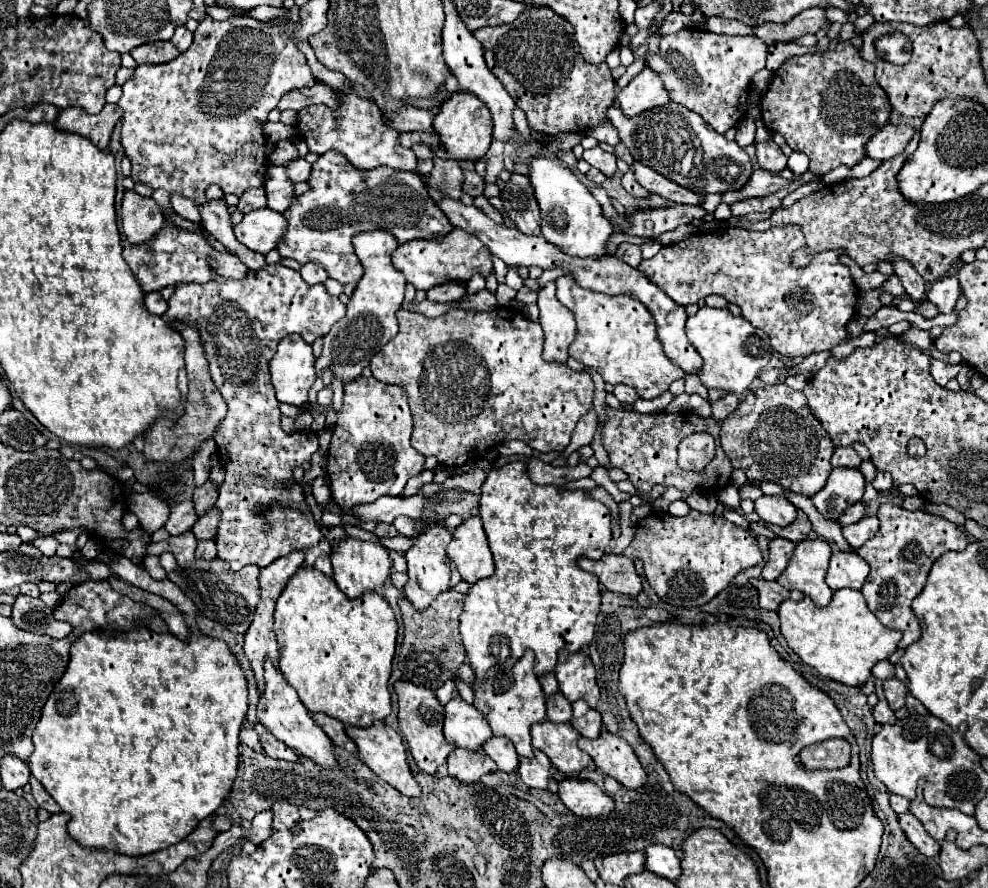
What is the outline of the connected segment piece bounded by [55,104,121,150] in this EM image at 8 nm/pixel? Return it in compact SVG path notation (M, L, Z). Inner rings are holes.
M105 104L99 114L87 114L77 106L63 108L57 116L57 130L75 132L79 136L89 138L97 148L107 148L111 132L121 118L121 110L117 104Z

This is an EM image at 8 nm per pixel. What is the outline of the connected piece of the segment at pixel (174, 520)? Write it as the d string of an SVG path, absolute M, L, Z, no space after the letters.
M179 502L171 508L169 520L165 522L163 528L169 532L169 536L179 536L179 534L191 530L195 520L197 520L197 516L195 516L193 502Z

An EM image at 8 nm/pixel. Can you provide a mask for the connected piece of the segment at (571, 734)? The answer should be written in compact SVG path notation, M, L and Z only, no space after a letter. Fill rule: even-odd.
M539 722L531 726L533 748L545 752L553 766L557 766L567 776L575 776L585 770L593 760L589 754L577 748L579 732L571 724Z

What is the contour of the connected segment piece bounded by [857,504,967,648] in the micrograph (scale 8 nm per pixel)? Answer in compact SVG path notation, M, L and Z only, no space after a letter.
M881 504L877 518L879 532L857 550L857 554L871 566L861 592L867 600L869 610L879 618L881 624L903 632L899 648L907 648L921 638L921 626L915 612L911 610L911 602L925 588L933 562L945 552L965 550L967 536L957 524L945 518L921 510L909 512L895 504Z

